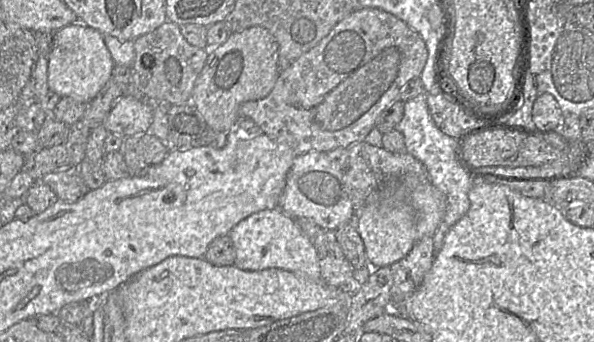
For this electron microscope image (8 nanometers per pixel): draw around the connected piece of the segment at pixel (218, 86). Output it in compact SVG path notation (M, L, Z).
M253 26L233 32L216 48L211 48L205 65L195 81L191 104L197 108L206 123L218 132L235 129L239 107L247 101L265 98L279 77L279 45L264 27Z

